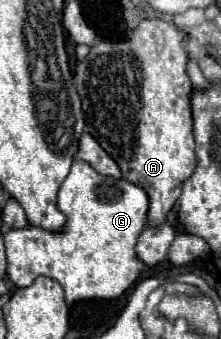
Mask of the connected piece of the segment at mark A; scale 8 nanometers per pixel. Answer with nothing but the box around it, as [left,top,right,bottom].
[76,19,196,227]

